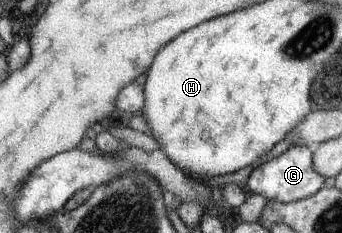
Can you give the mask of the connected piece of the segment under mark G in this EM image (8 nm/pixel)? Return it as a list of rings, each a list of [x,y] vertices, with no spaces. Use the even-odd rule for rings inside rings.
[[[293,146],[279,157],[258,165],[247,181],[249,194],[261,195],[280,203],[297,202],[317,194],[323,188],[325,177],[314,169],[314,156],[307,146]]]

